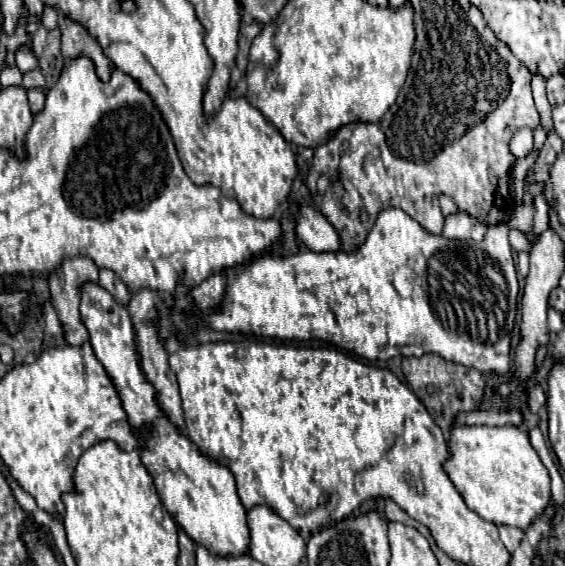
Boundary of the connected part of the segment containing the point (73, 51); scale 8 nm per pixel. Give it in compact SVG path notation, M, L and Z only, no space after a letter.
M65 18L63 22L63 56L69 60L71 56L91 56L95 60L95 66L99 68L99 78L107 80L111 74L111 60L105 56L101 44L87 32L87 28L71 18Z

